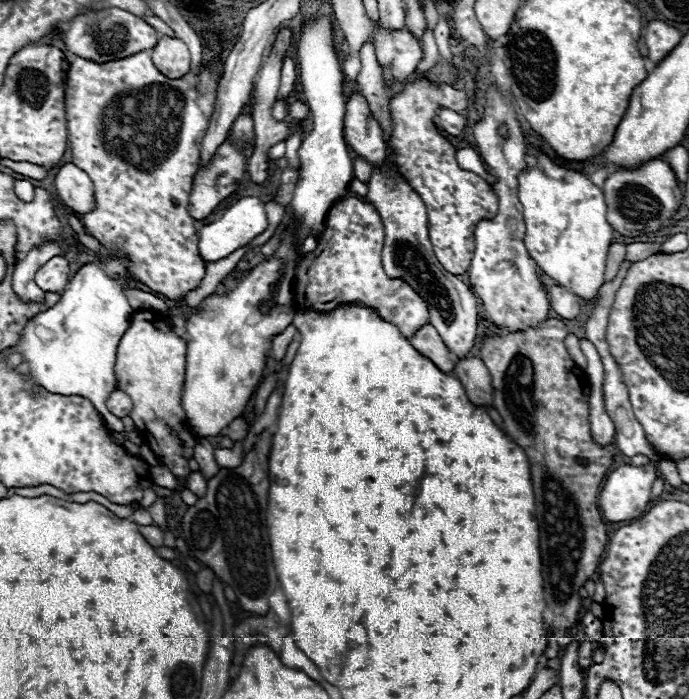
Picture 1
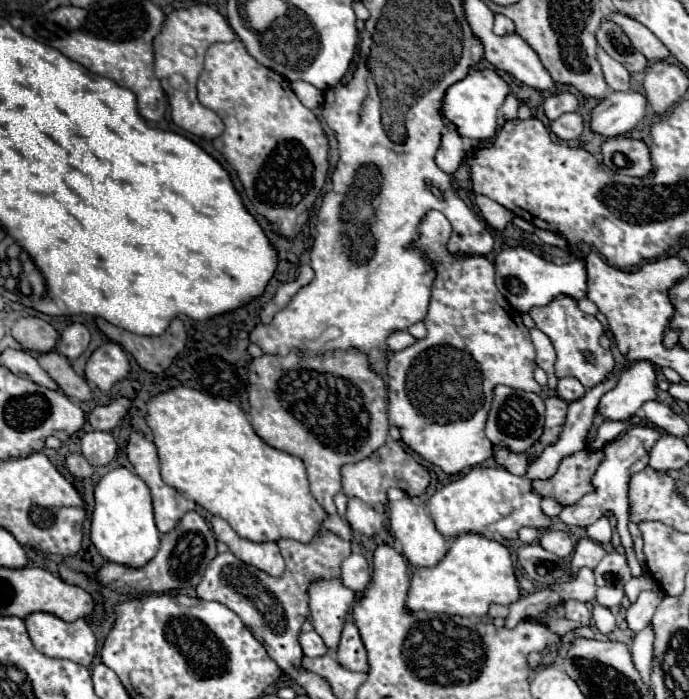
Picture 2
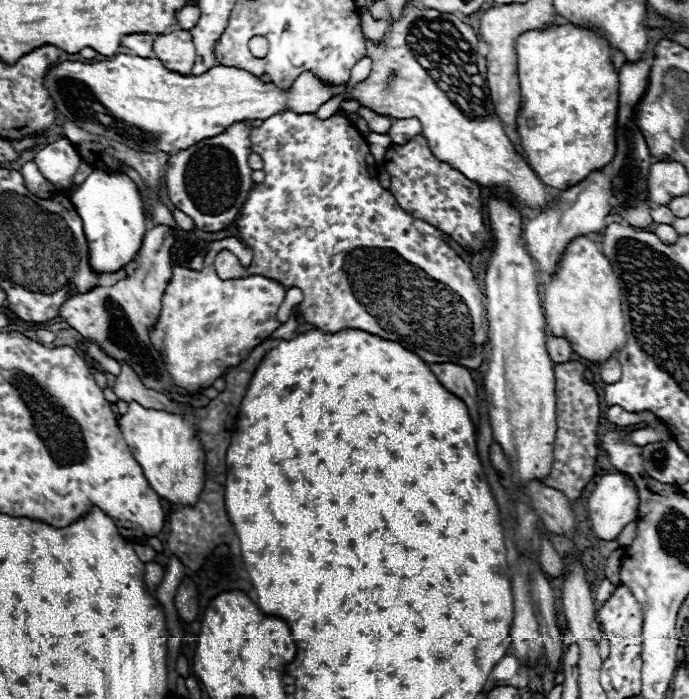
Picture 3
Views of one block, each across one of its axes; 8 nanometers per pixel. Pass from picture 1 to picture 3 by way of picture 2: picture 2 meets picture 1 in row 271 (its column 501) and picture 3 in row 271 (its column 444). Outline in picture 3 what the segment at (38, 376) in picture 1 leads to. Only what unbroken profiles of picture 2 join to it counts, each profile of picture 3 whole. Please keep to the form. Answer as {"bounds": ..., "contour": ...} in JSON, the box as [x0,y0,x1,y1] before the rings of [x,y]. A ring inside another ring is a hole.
{"bounds":[70,170,146,274],"contour":[[[94,170],[84,180],[84,184],[72,188],[70,202],[82,218],[84,234],[88,240],[90,268],[94,272],[112,274],[134,260],[146,234],[146,218],[140,202],[140,192],[126,174],[108,174],[104,170]]]}

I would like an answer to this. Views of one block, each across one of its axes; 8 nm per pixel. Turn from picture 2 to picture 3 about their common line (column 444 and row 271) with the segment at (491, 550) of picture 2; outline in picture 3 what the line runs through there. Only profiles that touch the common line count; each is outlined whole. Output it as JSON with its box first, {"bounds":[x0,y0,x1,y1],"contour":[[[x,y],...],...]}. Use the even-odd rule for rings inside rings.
{"bounds":[542,236,626,362],"contour":[[[576,236],[564,250],[558,270],[550,276],[550,280],[544,284],[544,300],[542,300],[544,316],[548,330],[554,336],[564,336],[576,354],[590,362],[604,362],[612,356],[612,352],[618,352],[626,344],[626,332],[624,332],[624,314],[622,314],[622,302],[620,302],[620,286],[618,278],[612,270],[610,260],[602,254],[598,244],[590,240],[588,236]]]}

